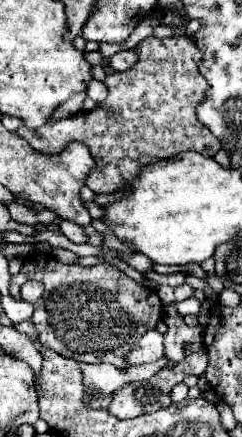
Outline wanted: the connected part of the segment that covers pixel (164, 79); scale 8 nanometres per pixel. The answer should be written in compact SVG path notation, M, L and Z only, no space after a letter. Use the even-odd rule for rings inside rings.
M147 37L133 51L137 53L137 63L123 73L111 73L107 77L109 95L93 111L81 111L73 117L59 119L53 125L51 123L43 125L37 131L27 129L27 127L21 131L21 135L25 135L25 139L39 151L45 151L45 141L81 141L81 143L85 143L95 159L95 167L91 169L91 173L87 177L87 187L95 193L117 191L121 183L127 183L127 179L131 179L131 175L139 173L139 167L147 165L147 163L155 163L155 159L171 157L171 155L177 155L183 151L199 151L201 155L213 157L221 149L219 141L211 135L211 131L207 131L207 127L203 127L199 123L199 119L195 115L195 107L199 105L199 99L203 99L207 81L199 73L199 67L197 67L199 51L195 51L195 47L191 47L191 41L173 39L173 37L167 37L167 39Z

